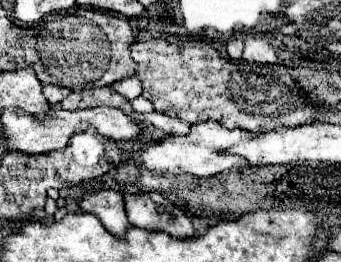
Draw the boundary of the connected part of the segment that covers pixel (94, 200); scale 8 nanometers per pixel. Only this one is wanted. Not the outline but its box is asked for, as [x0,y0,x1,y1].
[79,190,129,236]

